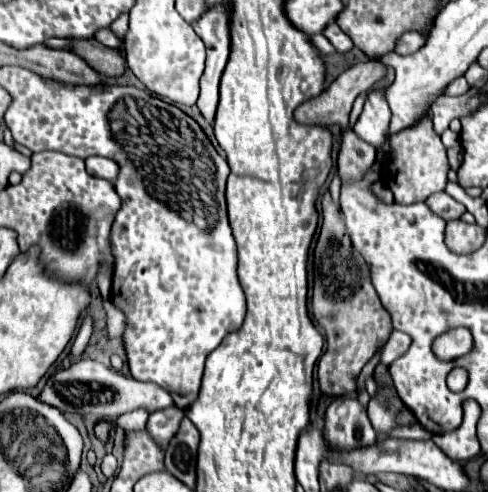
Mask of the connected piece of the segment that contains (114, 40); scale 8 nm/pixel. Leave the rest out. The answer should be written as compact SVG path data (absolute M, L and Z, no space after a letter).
M109 28L100 29L96 32L94 38L109 48L118 49L120 47L119 39Z

